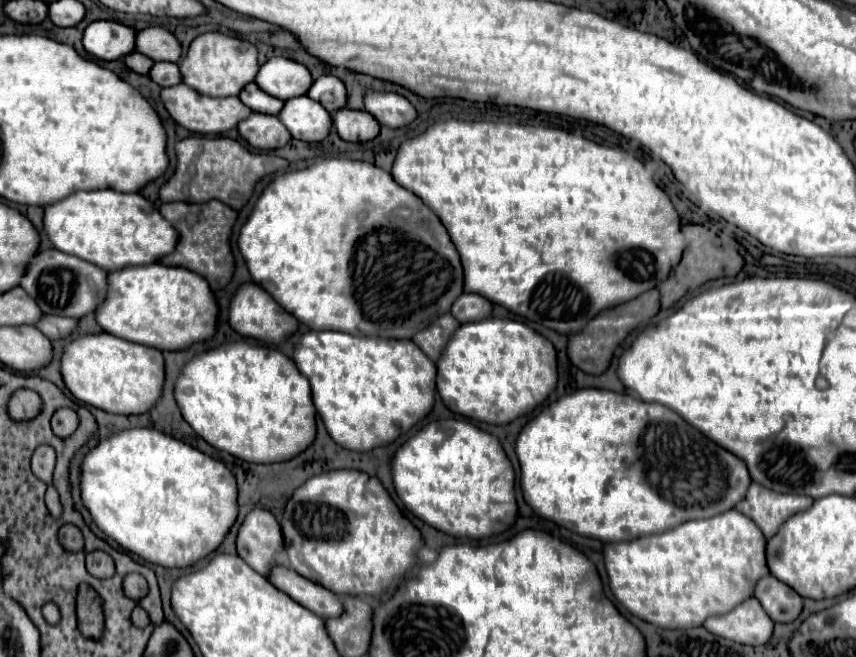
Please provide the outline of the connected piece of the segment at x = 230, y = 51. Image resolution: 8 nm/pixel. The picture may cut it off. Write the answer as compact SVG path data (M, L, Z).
M204 33L190 43L178 67L182 73L182 83L192 87L194 91L200 91L202 95L210 97L228 97L238 95L246 83L254 81L260 65L258 51L252 43L246 43L236 37L226 37L222 33Z

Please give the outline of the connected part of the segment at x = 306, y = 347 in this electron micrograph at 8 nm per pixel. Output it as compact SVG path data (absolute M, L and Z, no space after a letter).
M308 329L294 347L292 361L298 371L308 377L312 389L312 403L320 415L328 435L342 447L354 451L370 451L376 445L394 441L400 433L416 425L434 405L434 363L410 339L384 339L348 335L340 331Z

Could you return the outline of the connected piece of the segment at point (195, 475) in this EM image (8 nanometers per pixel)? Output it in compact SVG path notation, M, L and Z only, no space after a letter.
M148 427L126 429L126 431L120 431L120 433L112 433L106 439L100 439L98 445L94 449L90 449L88 455L82 461L80 493L82 493L84 507L92 515L92 521L96 523L98 529L102 529L110 539L114 539L126 551L136 553L142 559L146 559L146 561L150 561L154 565L162 565L162 567L188 567L188 565L200 561L202 557L206 557L210 551L214 551L222 543L226 531L230 529L230 525L234 523L236 513L238 513L238 507L236 507L236 481L234 481L232 473L220 461L214 461L212 457L204 455L202 451L198 451L198 449L194 449L194 447L190 447L190 445L186 445L186 443L166 435L166 433L162 433L162 431L148 429Z

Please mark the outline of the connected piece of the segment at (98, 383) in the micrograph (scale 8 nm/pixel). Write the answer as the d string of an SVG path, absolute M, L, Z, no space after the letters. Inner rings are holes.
M88 333L70 341L60 357L60 375L68 391L82 403L108 413L146 413L160 397L164 359L154 347L132 343L110 333Z

